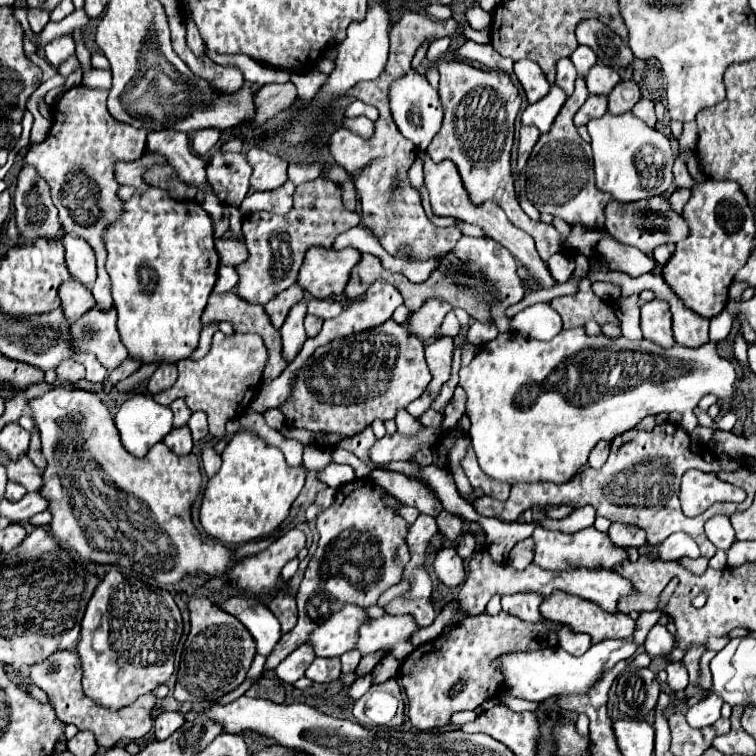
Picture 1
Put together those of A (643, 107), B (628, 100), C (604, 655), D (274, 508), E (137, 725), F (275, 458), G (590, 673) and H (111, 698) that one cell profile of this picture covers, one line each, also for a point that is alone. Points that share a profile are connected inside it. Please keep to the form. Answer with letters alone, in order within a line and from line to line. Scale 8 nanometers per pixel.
A
B
C G
D F
E
H

